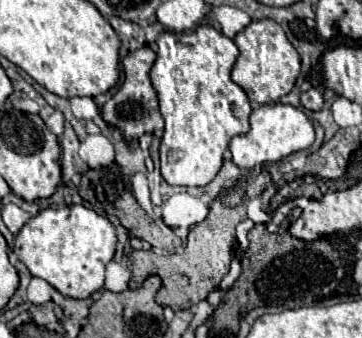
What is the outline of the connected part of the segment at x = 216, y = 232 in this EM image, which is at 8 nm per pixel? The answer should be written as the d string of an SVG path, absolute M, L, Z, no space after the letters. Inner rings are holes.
M249 196L243 198L241 204L237 204L235 208L225 206L219 198L213 202L209 216L197 224L191 232L189 232L189 242L187 248L183 250L183 254L179 256L159 256L153 252L145 252L139 250L135 252L135 260L133 260L133 276L131 280L137 280L137 288L143 284L143 280L149 274L159 274L163 280L161 290L157 292L157 302L161 306L171 306L173 310L187 310L191 306L195 306L199 300L205 300L207 294L211 292L211 288L217 288L217 284L209 284L211 278L207 278L207 274L217 274L217 276L225 276L229 272L229 264L233 260L233 244L235 244L235 226L247 218L245 206L247 206Z

